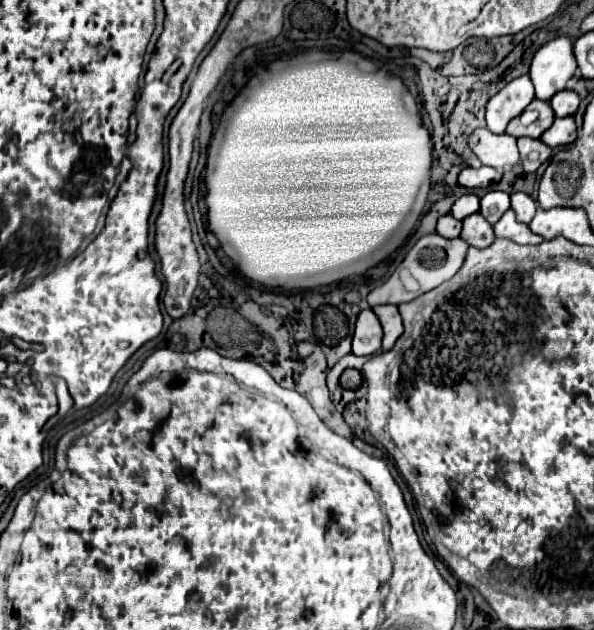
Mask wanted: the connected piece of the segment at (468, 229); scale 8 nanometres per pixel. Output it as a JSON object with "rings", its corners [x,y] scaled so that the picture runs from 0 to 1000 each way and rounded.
{"rings":[[[801,337],[801,340],[791,340],[781,346],[781,362],[778,362],[774,378],[785,381],[791,390],[818,394],[832,384],[835,375],[832,375],[828,356],[822,349],[815,349],[815,343],[808,337]]]}

